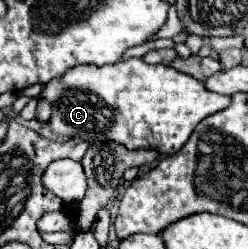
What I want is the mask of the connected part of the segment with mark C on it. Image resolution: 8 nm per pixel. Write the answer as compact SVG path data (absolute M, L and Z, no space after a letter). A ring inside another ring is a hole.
M142 59L112 65L78 65L48 83L44 99L52 103L50 127L64 137L120 141L128 149L156 149L172 155L182 149L196 125L230 105L230 97L206 89L206 85L168 65L146 65Z

